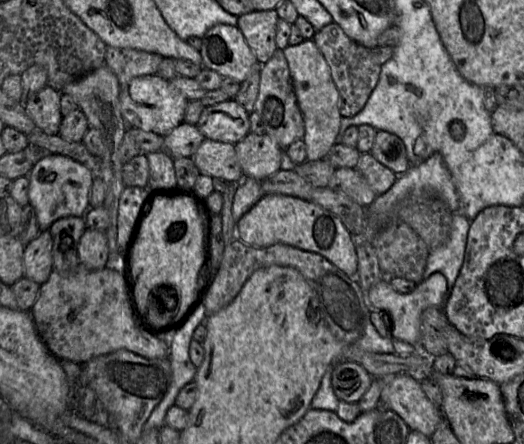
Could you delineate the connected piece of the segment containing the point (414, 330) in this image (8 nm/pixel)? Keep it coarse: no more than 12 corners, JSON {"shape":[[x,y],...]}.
{"shape":[[432,273],[410,293],[388,278],[366,293],[393,337],[420,346],[422,312],[443,310],[447,279]]}

